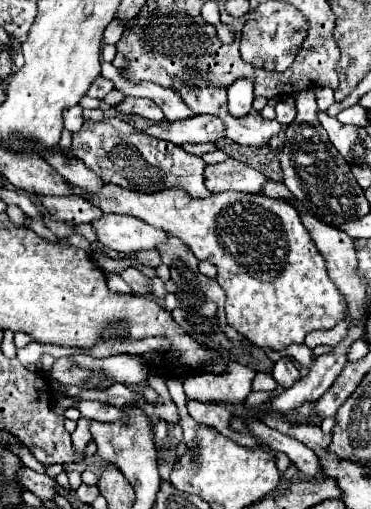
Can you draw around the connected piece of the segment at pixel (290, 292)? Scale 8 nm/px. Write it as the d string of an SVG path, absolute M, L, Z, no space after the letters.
M105 184L95 194L79 190L75 186L71 186L71 190L77 196L83 196L89 202L93 202L103 212L129 214L155 228L175 234L191 248L191 252L197 258L213 262L219 270L217 282L227 296L225 302L227 322L259 348L283 350L289 344L303 344L303 338L309 332L329 330L335 327L337 322L348 318L343 296L327 274L325 258L311 240L307 228L303 226L299 212L287 202L275 202L273 198L263 198L261 194L247 194L247 192L217 192L209 194L207 198L191 198L181 188L167 188L155 194L145 194L115 184Z

